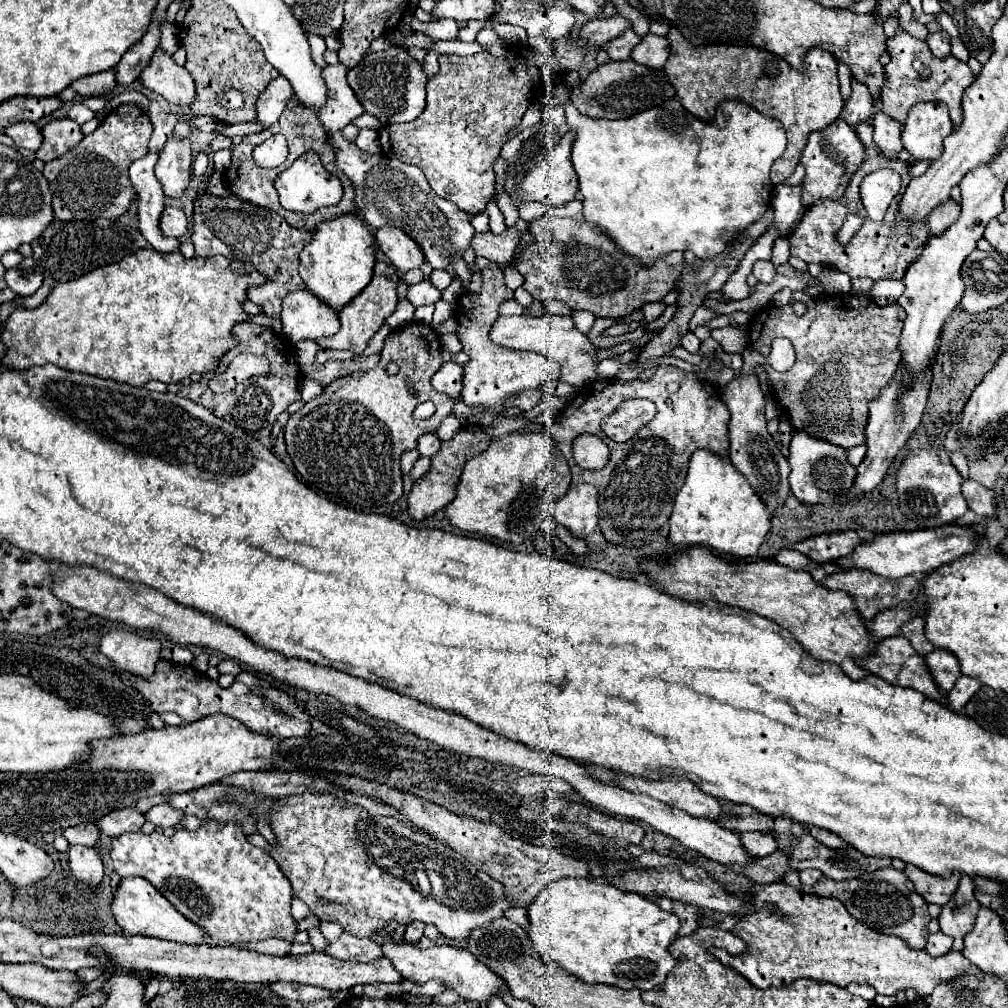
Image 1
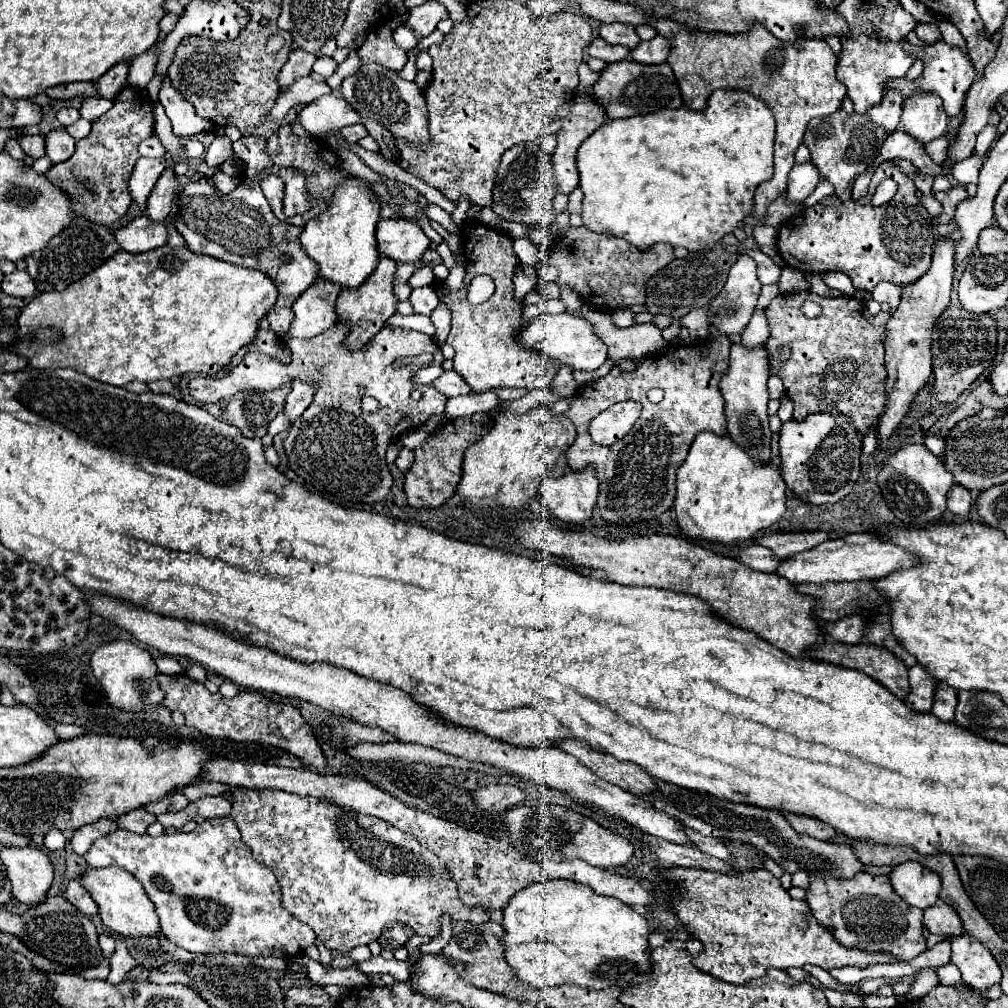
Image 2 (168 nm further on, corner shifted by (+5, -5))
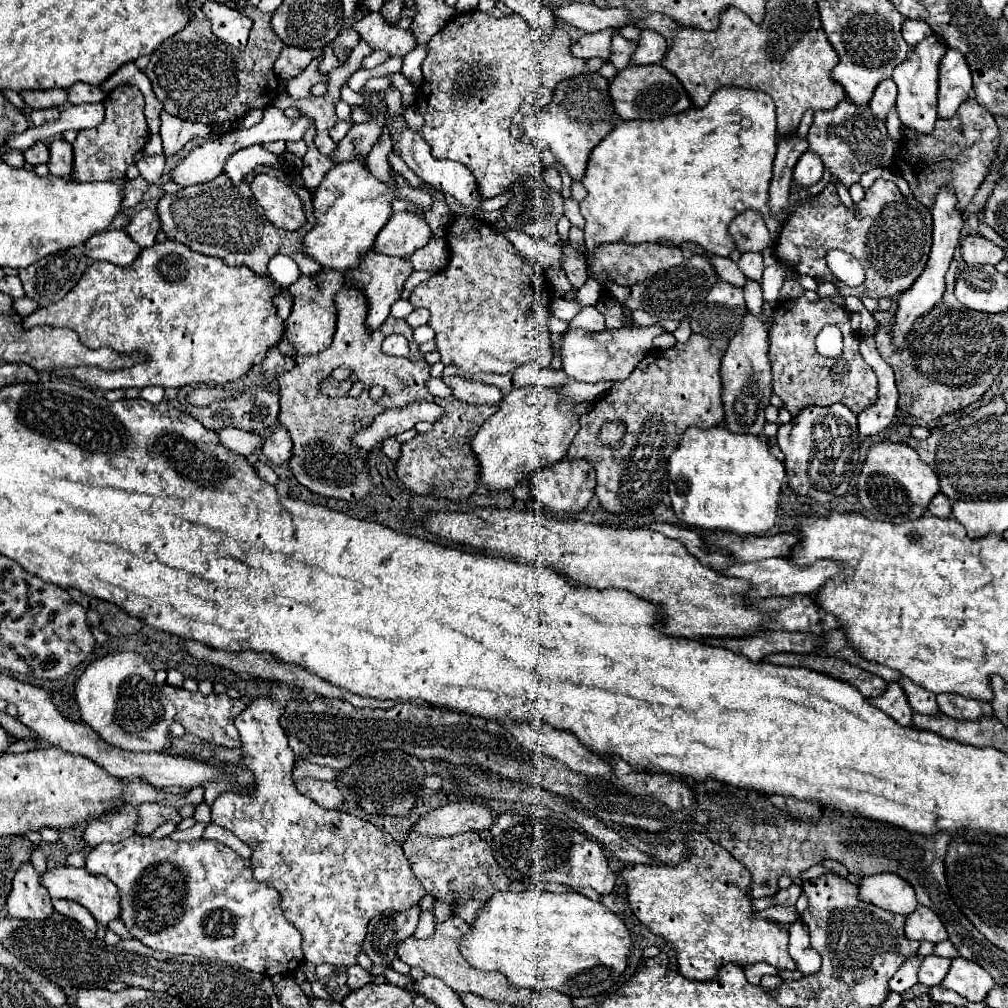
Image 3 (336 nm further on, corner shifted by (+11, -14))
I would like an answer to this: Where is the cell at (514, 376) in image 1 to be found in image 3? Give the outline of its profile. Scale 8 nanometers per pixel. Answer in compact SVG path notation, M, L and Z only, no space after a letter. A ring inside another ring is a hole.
M455 215L453 223L447 229L447 245L449 245L449 265L435 273L431 279L419 283L409 297L413 307L425 307L431 311L429 327L437 333L435 343L445 365L457 365L463 373L509 373L515 367L527 363L529 359L551 359L551 331L549 331L549 317L551 317L551 285L545 277L545 271L539 267L529 265L513 243L501 235L489 223L467 217Z

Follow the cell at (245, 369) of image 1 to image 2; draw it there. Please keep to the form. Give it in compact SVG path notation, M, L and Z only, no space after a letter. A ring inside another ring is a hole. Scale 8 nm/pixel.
M337 324L309 340L289 336L287 346L291 350L291 364L285 366L261 352L250 351L243 356L241 364L229 370L223 378L193 378L189 382L189 392L197 402L207 404L243 390L272 391L288 381L315 380L317 392L313 404L293 420L283 438L289 466L299 478L303 478L311 492L339 506L359 508L363 504L383 502L391 492L393 478L385 462L389 444L401 434L421 428L431 416L443 414L447 396L431 386L423 386L423 398L419 402L411 400L411 376L419 366L411 364L401 370L393 368L395 358L419 356L423 352L431 352L433 362L443 362L441 348L431 336L415 330L383 328L367 346L363 346L363 350L357 350L357 354L343 350L345 336L347 326ZM363 394L373 396L379 402L377 412L365 414L361 410Z

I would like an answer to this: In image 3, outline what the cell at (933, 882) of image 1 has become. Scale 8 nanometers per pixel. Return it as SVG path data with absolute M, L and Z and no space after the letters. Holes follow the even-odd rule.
M889 873L863 877L859 883L859 899L899 915L909 915L919 905L913 887L899 875Z

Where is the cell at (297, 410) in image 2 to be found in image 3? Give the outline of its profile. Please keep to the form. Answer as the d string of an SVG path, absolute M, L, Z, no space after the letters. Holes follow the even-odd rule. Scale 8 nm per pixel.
M277 427L273 433L267 435L265 443L263 443L263 455L275 463L275 465L283 465L291 459L291 437L289 437L289 431L285 427Z

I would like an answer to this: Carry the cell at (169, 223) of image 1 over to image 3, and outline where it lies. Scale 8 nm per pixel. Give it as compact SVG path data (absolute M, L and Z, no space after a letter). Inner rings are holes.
M125 231L95 233L85 243L85 255L95 261L109 261L113 265L127 265L139 255L139 247L125 235Z

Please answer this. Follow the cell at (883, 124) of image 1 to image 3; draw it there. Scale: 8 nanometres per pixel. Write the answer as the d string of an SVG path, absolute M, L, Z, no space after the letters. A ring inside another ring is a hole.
M885 79L877 85L873 97L871 97L871 111L877 115L877 119L885 119L889 109L895 107L897 99L897 85L893 79Z

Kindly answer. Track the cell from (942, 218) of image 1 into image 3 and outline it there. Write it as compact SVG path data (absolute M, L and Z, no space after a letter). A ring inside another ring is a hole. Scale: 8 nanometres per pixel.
M967 99L953 117L937 119L935 129L929 135L915 133L905 125L901 125L901 131L903 139L899 143L895 167L909 183L913 195L921 203L931 207L937 191L945 185L951 185L959 199L957 209L963 211L971 203L983 179L987 177L991 163L997 159L999 129L993 115L985 111L985 107L981 107L975 99Z

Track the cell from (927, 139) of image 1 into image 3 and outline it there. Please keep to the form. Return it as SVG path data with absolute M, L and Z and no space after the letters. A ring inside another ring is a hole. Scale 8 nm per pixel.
M931 35L917 43L909 57L895 67L893 81L899 87L897 95L897 113L901 117L901 123L915 129L917 133L933 131L933 125L937 121L937 81L939 81L939 63L945 55L947 47L937 39L937 35Z

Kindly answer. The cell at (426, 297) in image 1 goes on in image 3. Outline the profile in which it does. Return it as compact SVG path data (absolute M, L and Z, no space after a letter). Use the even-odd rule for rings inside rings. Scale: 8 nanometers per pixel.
M413 309L413 311L405 317L407 325L413 327L413 329L419 327L419 325L425 325L427 319L429 319L429 311L427 311L427 309Z

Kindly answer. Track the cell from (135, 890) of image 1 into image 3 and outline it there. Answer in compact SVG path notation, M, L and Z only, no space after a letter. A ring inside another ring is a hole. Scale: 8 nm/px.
M57 865L41 875L41 885L49 891L53 899L69 899L79 905L83 905L97 923L107 925L109 921L117 919L119 911L119 899L117 899L117 887L105 877L105 875L93 875L85 867L69 867L69 865Z

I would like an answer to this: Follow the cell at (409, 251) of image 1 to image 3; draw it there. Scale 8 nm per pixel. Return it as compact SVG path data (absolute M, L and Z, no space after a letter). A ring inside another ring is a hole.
M413 211L393 213L389 223L381 229L373 249L391 257L411 257L431 239L431 229L423 215Z

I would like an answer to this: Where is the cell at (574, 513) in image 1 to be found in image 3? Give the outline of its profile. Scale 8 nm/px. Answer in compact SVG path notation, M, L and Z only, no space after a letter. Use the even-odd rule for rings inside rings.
M561 459L559 463L539 467L530 478L530 495L539 499L549 511L573 517L583 511L595 493L595 467L587 459Z

